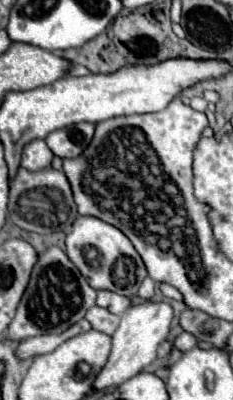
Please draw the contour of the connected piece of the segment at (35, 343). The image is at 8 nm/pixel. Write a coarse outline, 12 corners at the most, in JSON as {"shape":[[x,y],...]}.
{"shape":[[83,318],[61,334],[41,334],[17,346],[17,358],[27,360],[53,352],[65,340],[91,330]]}

